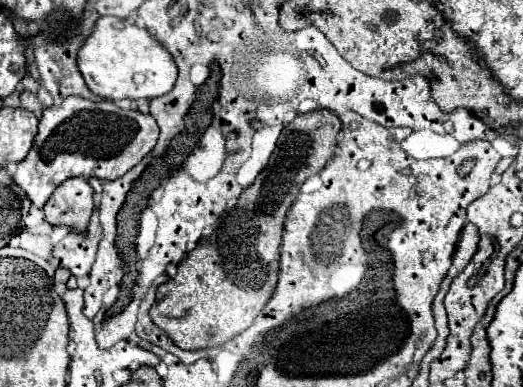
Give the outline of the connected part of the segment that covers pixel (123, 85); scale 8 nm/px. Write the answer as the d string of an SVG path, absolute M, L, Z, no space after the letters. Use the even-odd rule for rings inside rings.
M118 17L98 19L92 35L78 53L78 67L90 91L110 101L162 97L172 91L178 77L172 55L146 29Z

